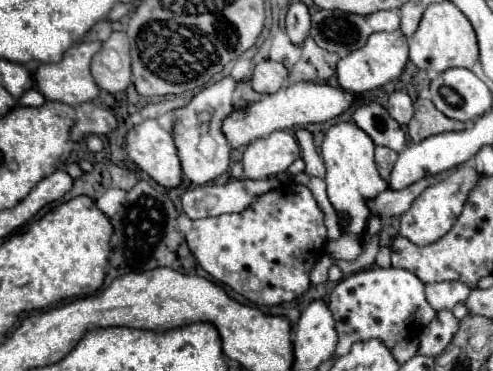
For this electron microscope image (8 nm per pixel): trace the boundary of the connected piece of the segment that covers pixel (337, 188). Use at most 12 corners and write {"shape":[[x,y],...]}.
{"shape":[[354,122],[322,140],[328,198],[360,234],[366,200],[388,188],[374,164],[374,142]]}

